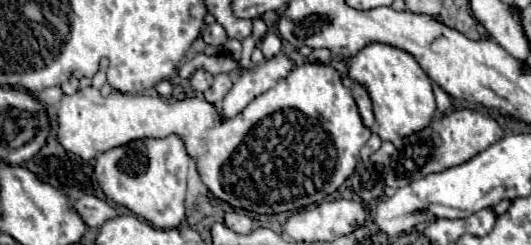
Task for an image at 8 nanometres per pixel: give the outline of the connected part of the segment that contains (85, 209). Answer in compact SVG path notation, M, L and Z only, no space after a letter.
M83 195L81 199L71 203L71 209L75 213L79 213L79 217L89 225L89 227L101 227L107 219L115 217L115 209L105 203L103 199L95 197L95 195Z

